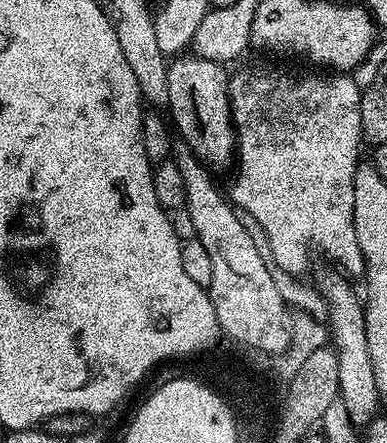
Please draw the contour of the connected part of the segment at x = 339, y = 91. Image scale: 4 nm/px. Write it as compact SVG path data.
M239 73L230 78L231 90L231 122L235 125L235 147L237 160L234 162L235 178L231 181L229 201L235 208L244 208L253 218L257 219L264 236L268 239L266 245L270 252L274 268L292 275L303 273L311 261L311 249L320 249L331 261L336 261L338 268L352 278L364 276L363 256L357 243L357 231L353 219L353 179L355 170L361 164L359 148L365 145L363 128L361 127L361 85L354 81L351 75L333 75L337 77L290 77L287 73Z

